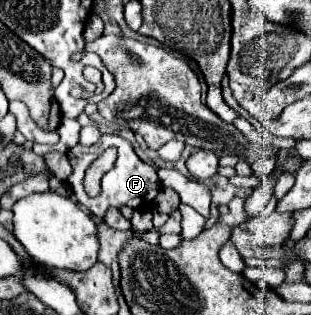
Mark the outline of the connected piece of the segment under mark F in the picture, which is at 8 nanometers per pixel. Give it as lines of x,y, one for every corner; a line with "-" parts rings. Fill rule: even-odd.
103,135
103,137
101,137
95,145
91,145
91,147
77,145
77,147
73,147
73,149
67,153
67,157
69,157
71,167
73,167
73,173
71,173
71,177
67,179
67,183
71,185
71,189
73,189
73,193
75,193
75,197
77,197
77,201
79,201
83,207
87,207
87,209
89,209
95,217
99,217
99,219
105,217
105,213
107,213
109,207
115,207
115,209
121,209
121,207
131,207
131,209
147,207
147,205
151,205
151,203
155,201
155,197
157,197
159,189
161,189
161,181
159,181
159,177
157,177
155,167
149,165
149,163
143,163
143,161
135,155
133,145
131,145
127,139
119,137
119,135
-
109,147
119,149
119,153
117,153
117,163
115,163
115,167
111,169
111,175
103,175
101,193
91,199
91,197
85,193
85,189
83,189
85,171
87,171
87,167
89,167
105,149
109,149

